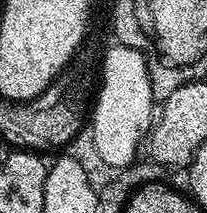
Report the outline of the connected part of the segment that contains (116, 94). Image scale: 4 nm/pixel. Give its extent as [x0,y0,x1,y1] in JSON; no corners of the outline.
[88,43,156,170]

